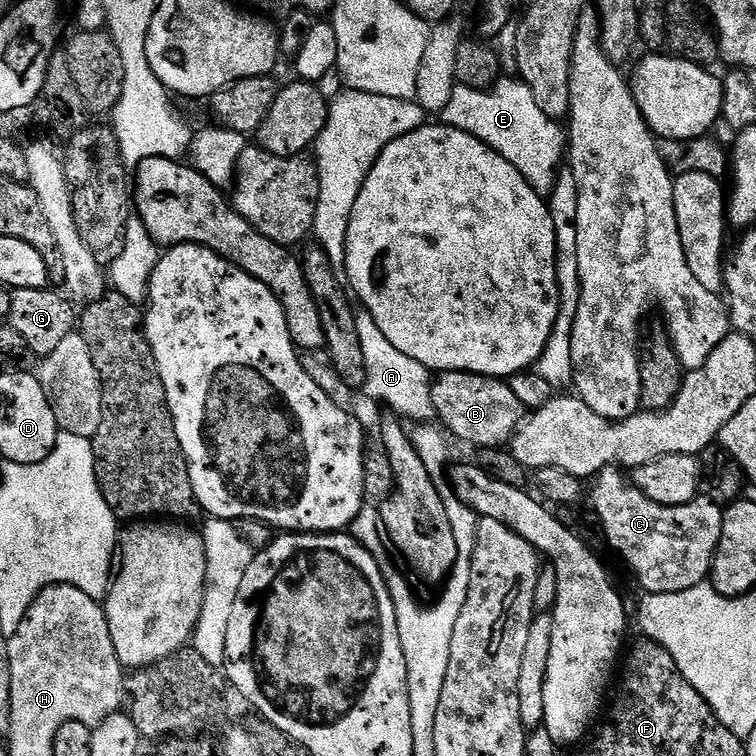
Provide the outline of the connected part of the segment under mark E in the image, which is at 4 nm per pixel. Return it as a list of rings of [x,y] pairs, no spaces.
[[[500,78],[487,90],[453,87],[442,120],[449,128],[469,132],[487,148],[494,149],[539,196],[551,197],[561,175],[560,164],[562,168],[566,160],[566,132],[538,106],[523,80]]]

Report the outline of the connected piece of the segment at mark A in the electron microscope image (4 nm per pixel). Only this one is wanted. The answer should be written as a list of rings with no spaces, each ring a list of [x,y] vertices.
[[[357,311],[355,317],[358,342],[362,346],[362,358],[366,370],[363,391],[369,392],[378,403],[393,408],[397,412],[395,415],[405,421],[433,419],[430,369],[422,366],[422,362],[414,362],[414,358],[406,358],[406,354],[402,354],[402,350],[394,350],[394,346],[390,346],[390,342],[386,338],[386,334],[382,334],[382,330],[378,330],[378,326],[369,312]]]

